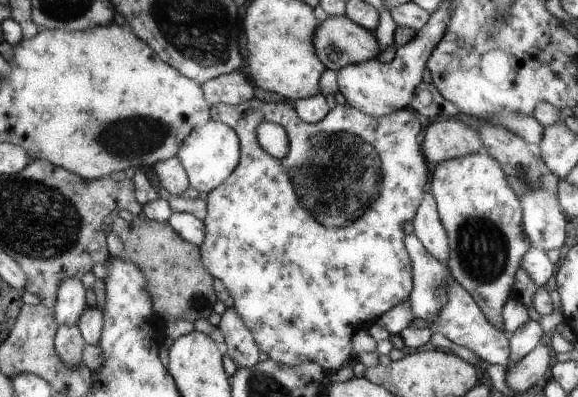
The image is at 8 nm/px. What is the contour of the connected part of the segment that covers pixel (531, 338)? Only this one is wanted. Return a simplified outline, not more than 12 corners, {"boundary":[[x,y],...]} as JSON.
{"boundary":[[537,321],[510,335],[509,373],[519,361],[544,341]]}

